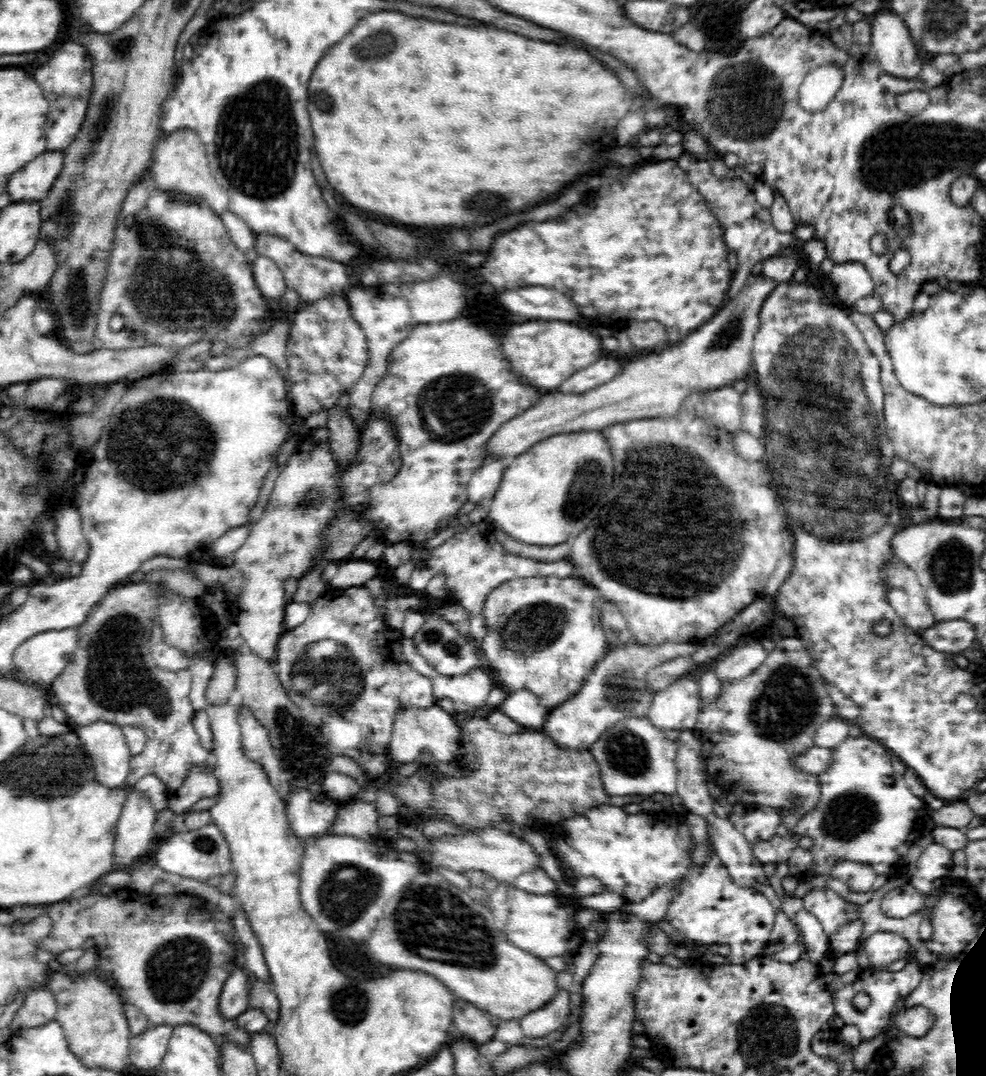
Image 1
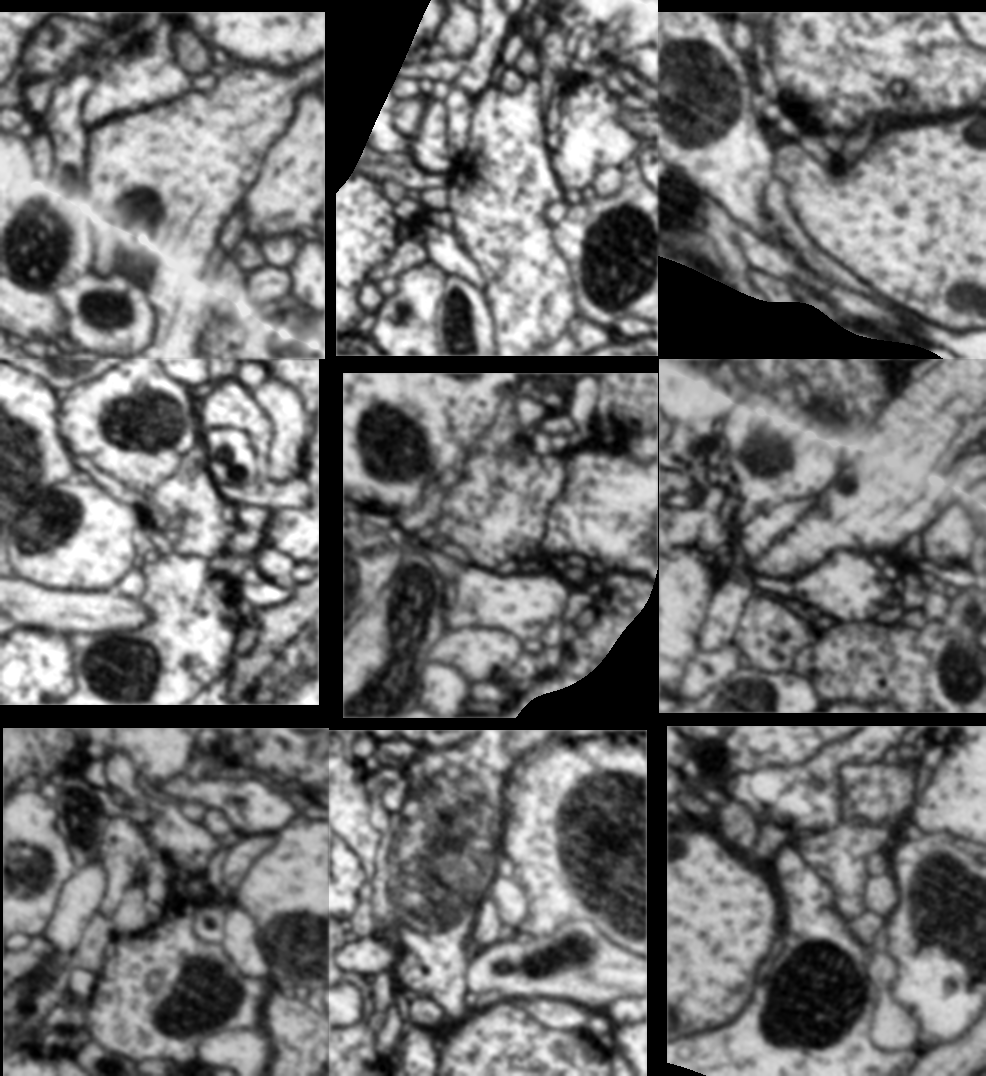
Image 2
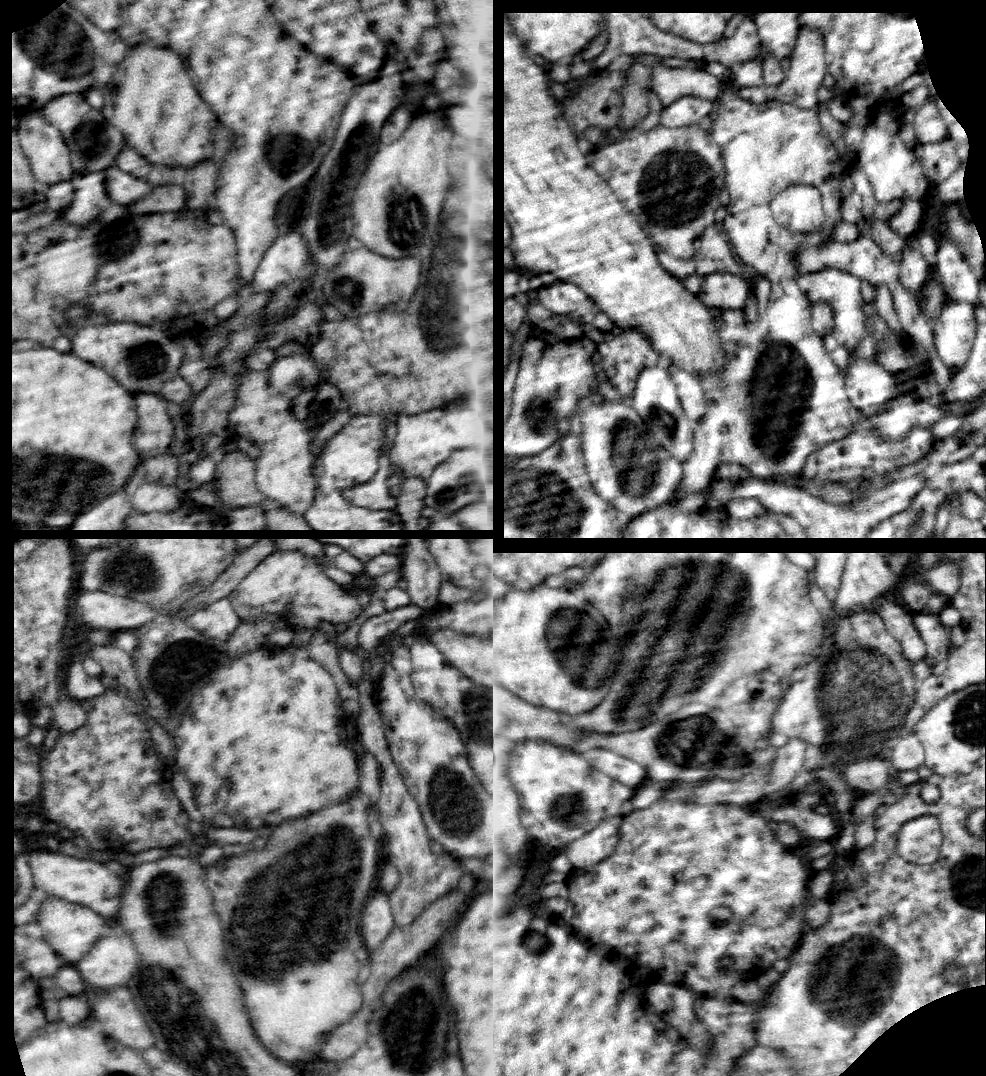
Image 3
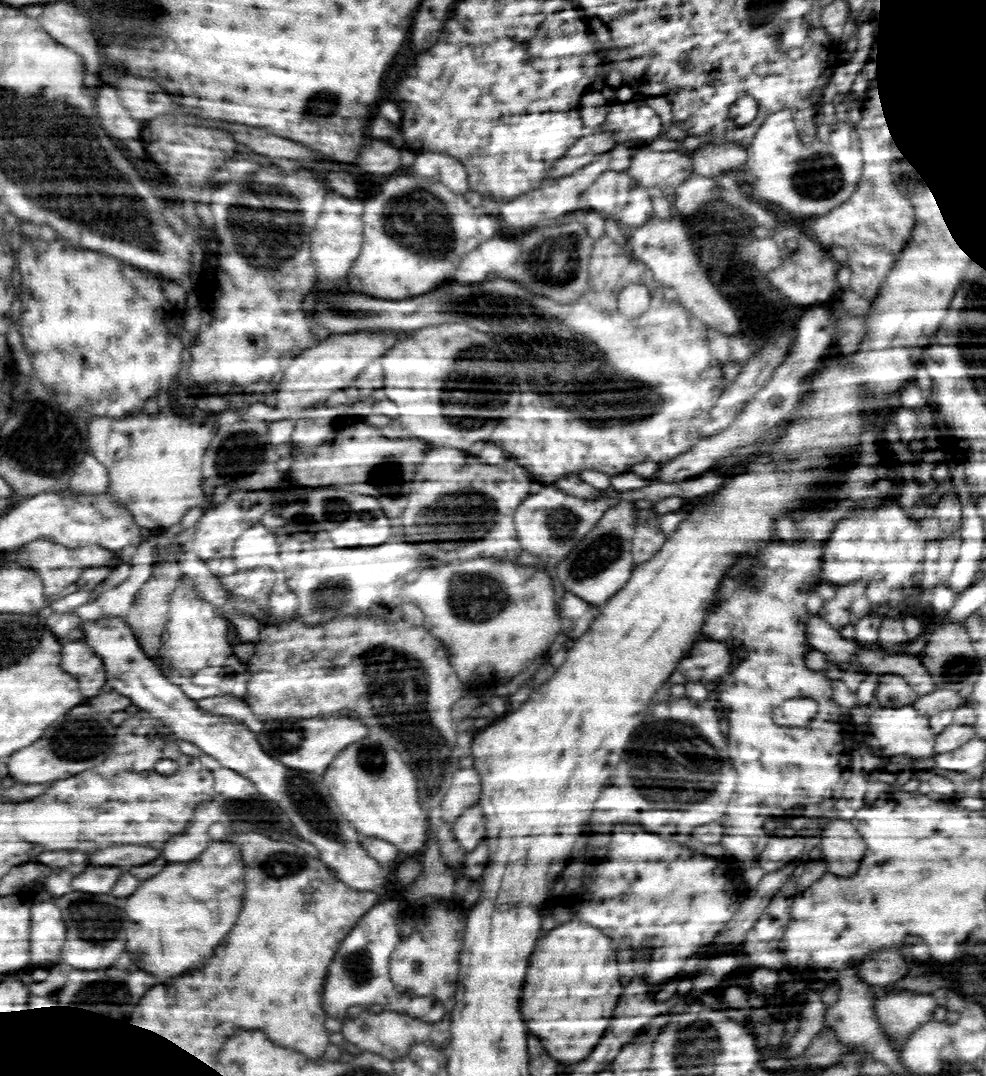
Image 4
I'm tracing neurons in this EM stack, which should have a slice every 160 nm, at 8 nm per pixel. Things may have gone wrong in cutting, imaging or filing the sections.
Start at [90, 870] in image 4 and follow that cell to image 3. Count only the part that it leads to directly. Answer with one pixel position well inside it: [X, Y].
[121, 187]

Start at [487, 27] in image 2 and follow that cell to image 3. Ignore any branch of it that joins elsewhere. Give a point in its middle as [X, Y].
[959, 282]

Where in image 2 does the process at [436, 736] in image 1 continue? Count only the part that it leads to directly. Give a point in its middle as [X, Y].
[284, 404]

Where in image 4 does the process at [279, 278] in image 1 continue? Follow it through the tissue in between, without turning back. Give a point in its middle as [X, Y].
[117, 122]

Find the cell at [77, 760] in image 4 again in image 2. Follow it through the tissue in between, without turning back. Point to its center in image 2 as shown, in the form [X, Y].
[251, 805]

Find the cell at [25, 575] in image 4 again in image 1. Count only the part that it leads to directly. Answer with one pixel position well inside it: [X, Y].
[106, 746]

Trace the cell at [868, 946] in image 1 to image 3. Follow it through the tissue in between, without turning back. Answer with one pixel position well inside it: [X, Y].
[808, 60]

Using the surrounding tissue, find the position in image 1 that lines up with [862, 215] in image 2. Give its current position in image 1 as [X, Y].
[531, 95]

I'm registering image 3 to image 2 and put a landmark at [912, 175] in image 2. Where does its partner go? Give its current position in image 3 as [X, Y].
[601, 999]

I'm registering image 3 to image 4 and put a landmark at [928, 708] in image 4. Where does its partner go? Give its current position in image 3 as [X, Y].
[923, 184]

